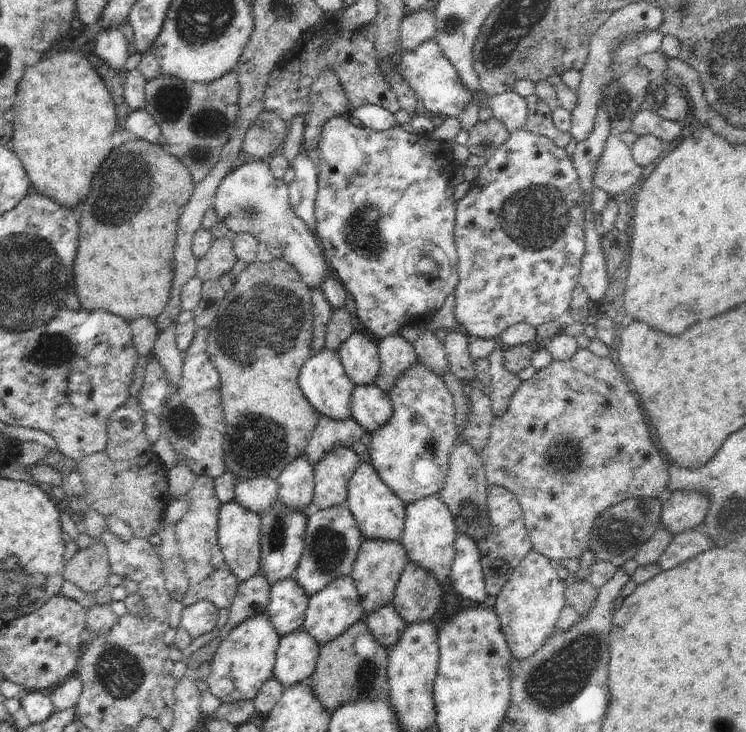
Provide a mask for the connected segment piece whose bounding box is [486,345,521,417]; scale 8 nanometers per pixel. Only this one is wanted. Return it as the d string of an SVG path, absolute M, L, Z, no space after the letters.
M498 345L488 357L489 366L486 371L491 376L490 386L492 387L489 397L492 401L491 409L495 417L506 414L512 395L521 385L518 375L512 374L504 368L503 356L506 350L506 347Z

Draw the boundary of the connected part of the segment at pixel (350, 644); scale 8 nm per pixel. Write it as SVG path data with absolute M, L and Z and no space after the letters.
M366 621L355 622L338 638L325 644L317 656L317 667L308 678L308 684L313 688L315 697L331 714L351 700L377 699L388 693L387 664L389 650L376 642Z

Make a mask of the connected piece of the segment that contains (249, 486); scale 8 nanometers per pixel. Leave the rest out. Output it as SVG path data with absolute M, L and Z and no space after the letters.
M269 478L240 479L235 488L235 500L261 515L279 499L278 489L277 481Z

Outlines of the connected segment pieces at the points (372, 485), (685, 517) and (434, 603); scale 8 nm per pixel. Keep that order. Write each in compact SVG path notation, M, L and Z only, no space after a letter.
M361 462L360 466L354 471L349 482L348 496L344 505L352 513L364 540L400 542L405 527L406 506L382 482L382 479L370 463Z
M674 491L662 505L660 525L673 535L701 528L709 503L702 491Z
M406 563L391 602L406 626L430 621L436 615L441 606L441 586L427 570Z

